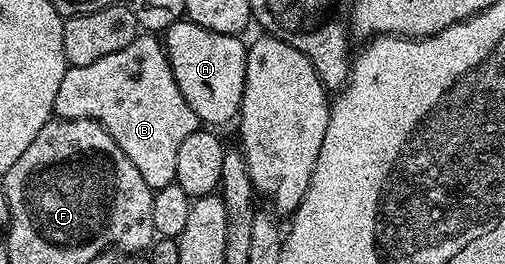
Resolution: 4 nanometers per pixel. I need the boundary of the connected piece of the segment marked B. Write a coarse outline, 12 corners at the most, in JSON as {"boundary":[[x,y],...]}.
{"boundary":[[164,42],[69,67],[53,113],[93,119],[151,188],[199,130]]}

